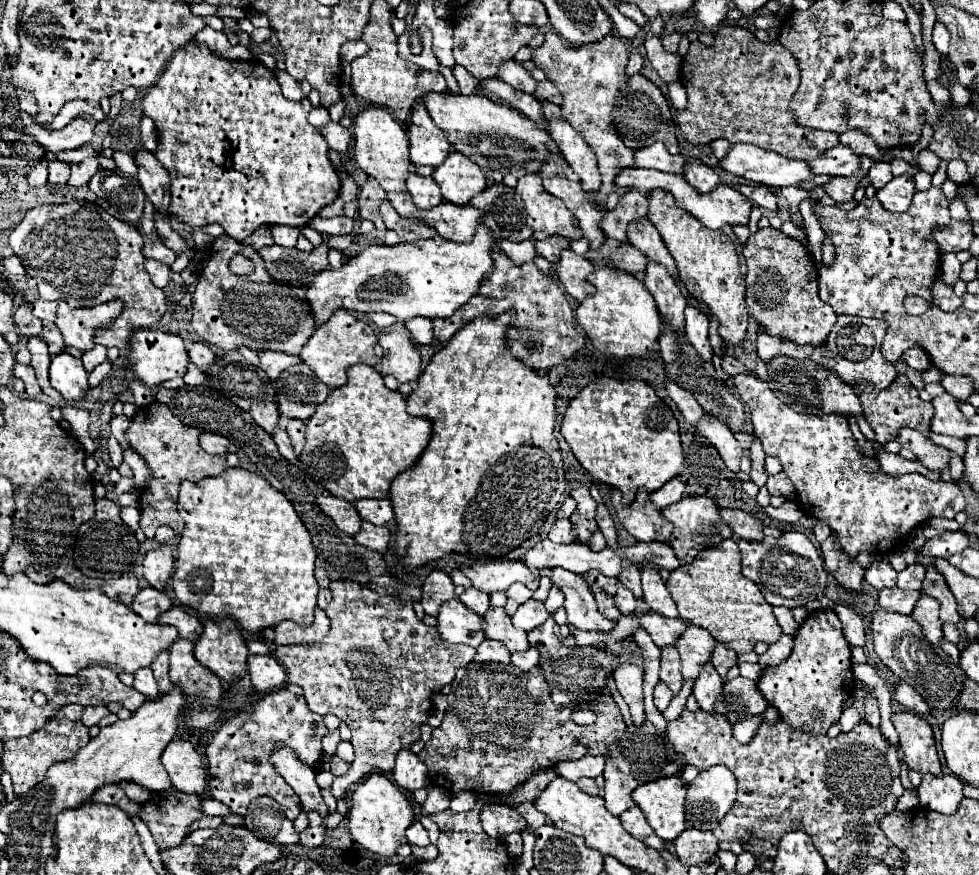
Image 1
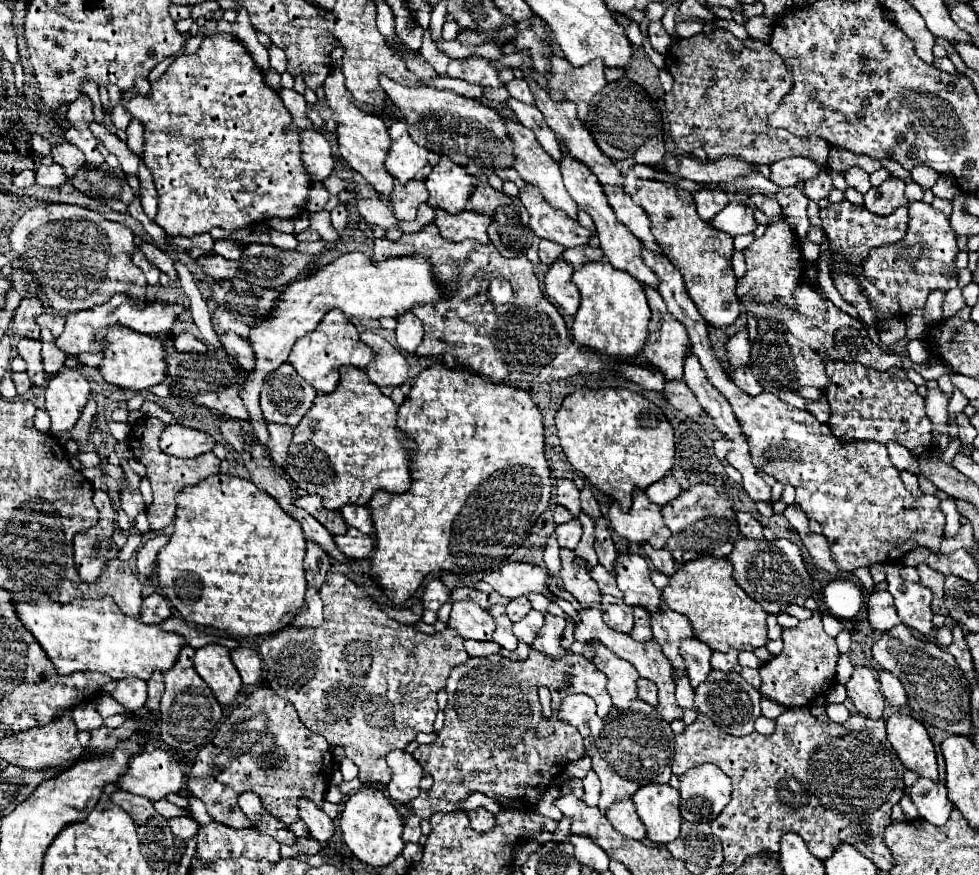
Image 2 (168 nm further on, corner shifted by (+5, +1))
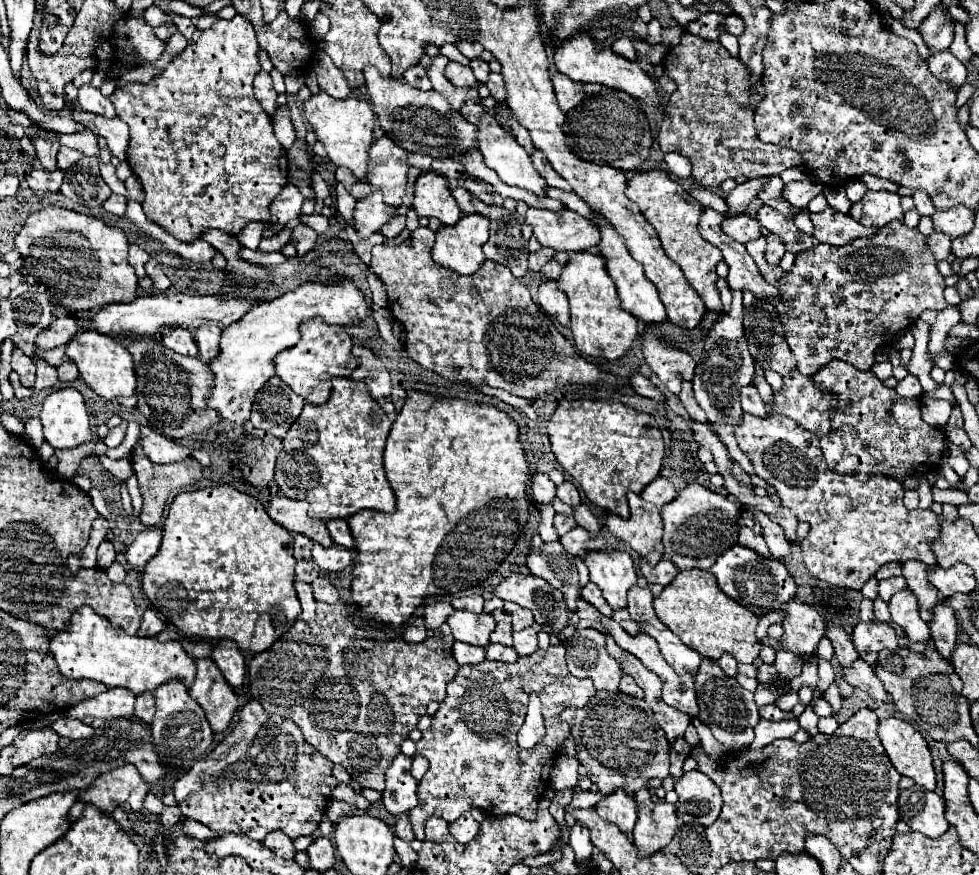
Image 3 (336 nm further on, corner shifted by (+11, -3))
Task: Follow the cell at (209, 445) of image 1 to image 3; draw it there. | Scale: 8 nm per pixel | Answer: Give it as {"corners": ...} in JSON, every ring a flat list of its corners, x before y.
{"corners":[[142,427,142,435,138,439,138,443,144,447,144,453,148,455,150,461,154,463,176,463,176,461,184,461,192,455,192,447,180,445,174,439,164,437,162,433,158,433,152,427]]}

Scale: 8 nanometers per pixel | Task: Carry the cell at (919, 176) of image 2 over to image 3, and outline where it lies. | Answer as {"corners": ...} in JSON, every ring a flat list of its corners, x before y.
{"corners":[[918,189,918,191,914,191,914,205,916,205,916,209,918,209,918,213,920,215,932,215,936,209,934,209,934,205,932,205,932,199,928,197,928,193,924,193,922,189]]}

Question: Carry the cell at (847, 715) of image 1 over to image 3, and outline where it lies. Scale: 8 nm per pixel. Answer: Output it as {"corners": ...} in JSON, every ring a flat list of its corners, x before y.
{"corners":[[820,717,818,729,820,729,820,733,832,735,832,733,838,729,838,719,836,719,836,717]]}

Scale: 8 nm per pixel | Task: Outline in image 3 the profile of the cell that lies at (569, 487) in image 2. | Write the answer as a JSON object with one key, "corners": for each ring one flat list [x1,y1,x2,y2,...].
{"corners":[[542,473,534,475,534,479,532,479,532,497,538,503,552,505,552,501,556,499,556,485,550,481,548,475,542,475]]}

